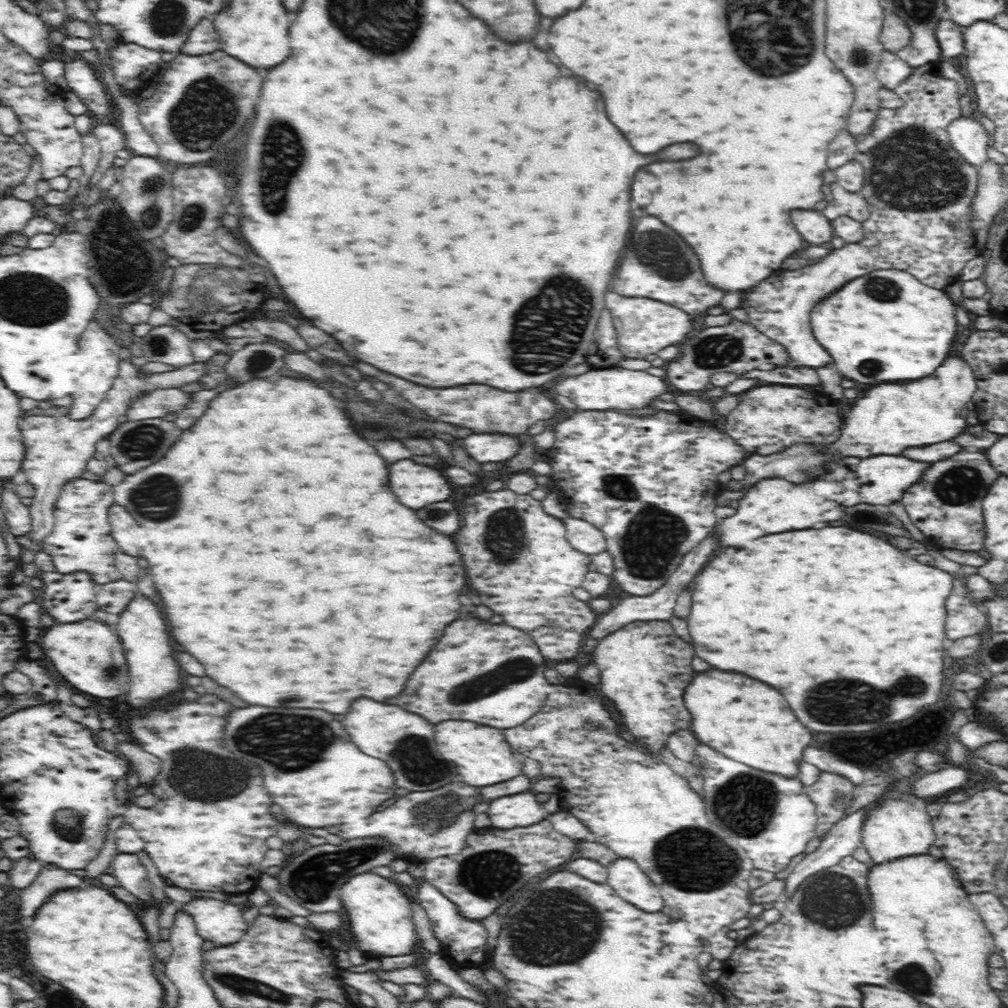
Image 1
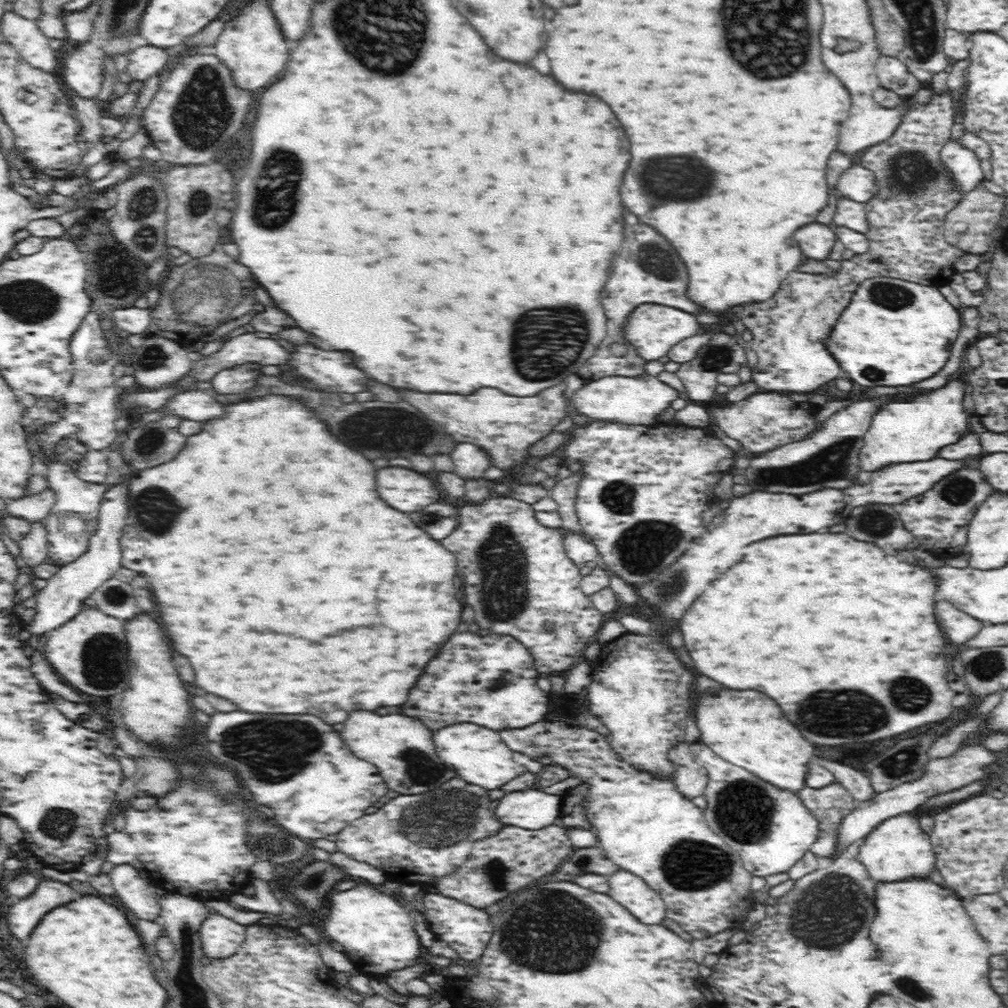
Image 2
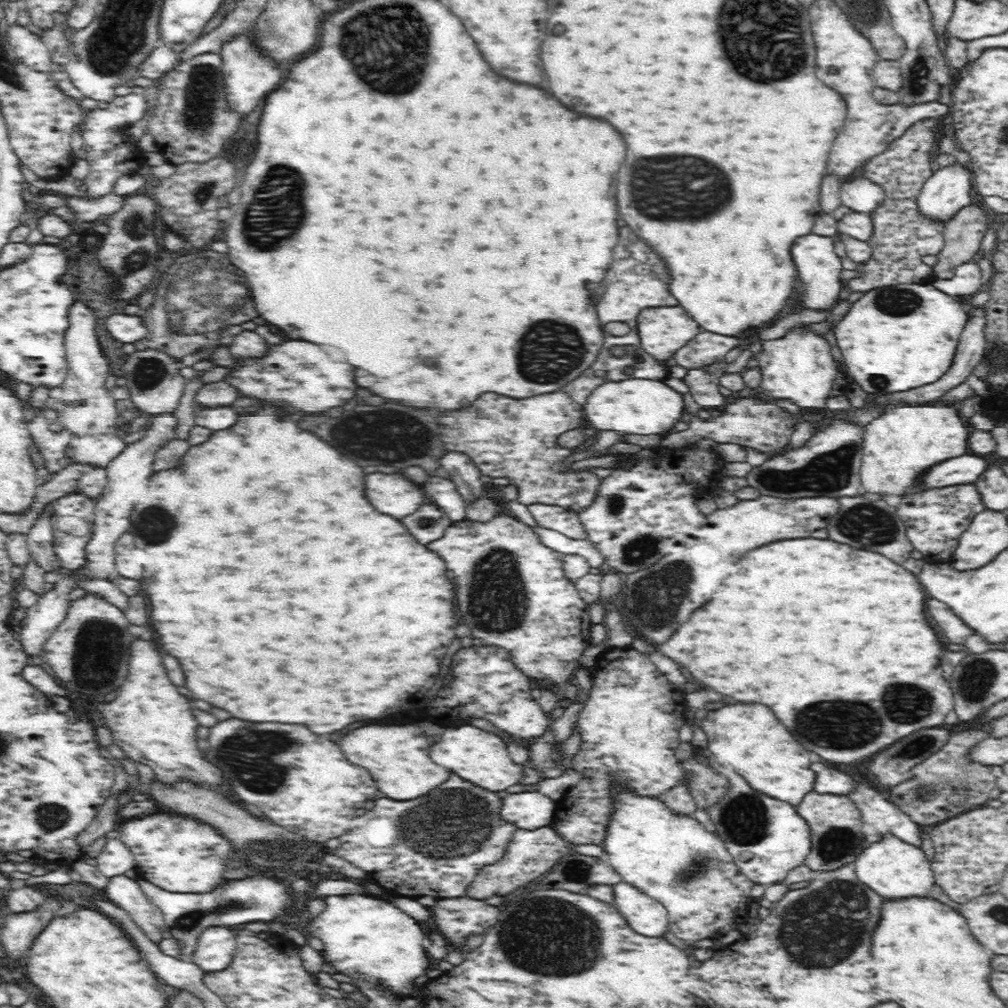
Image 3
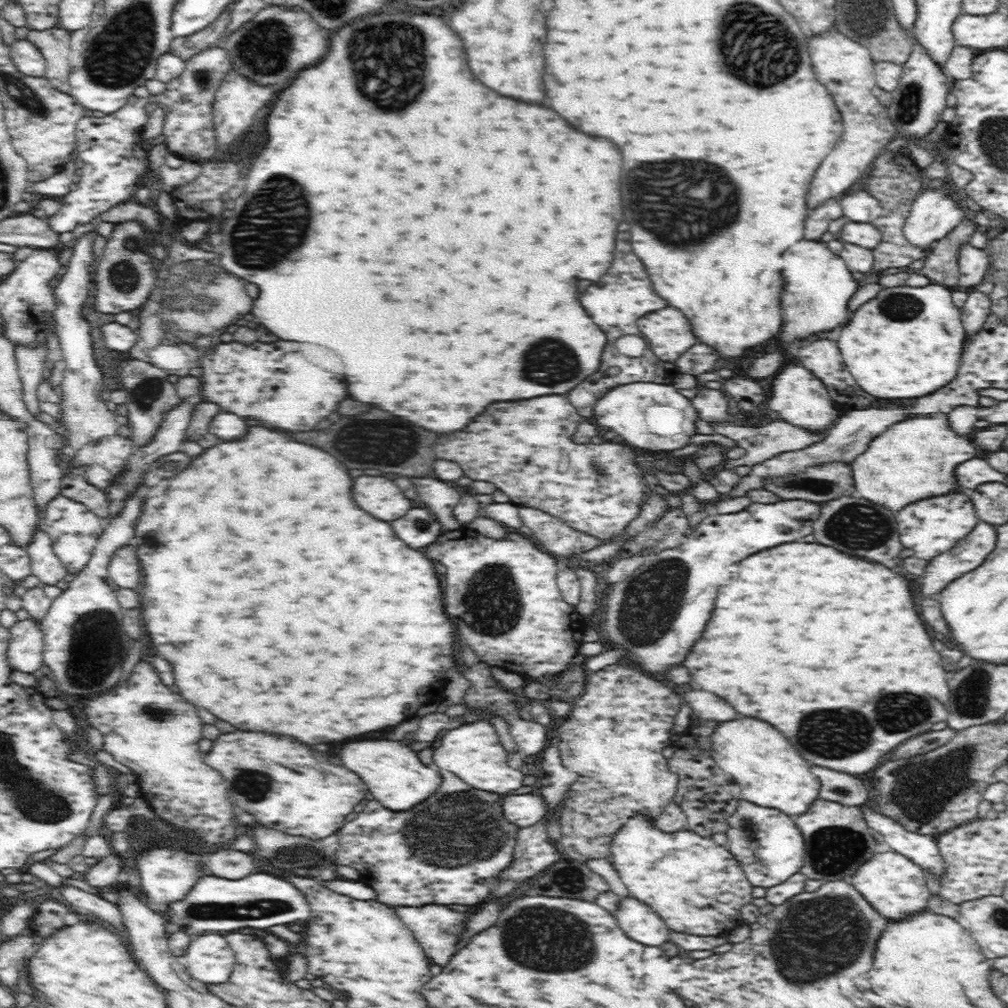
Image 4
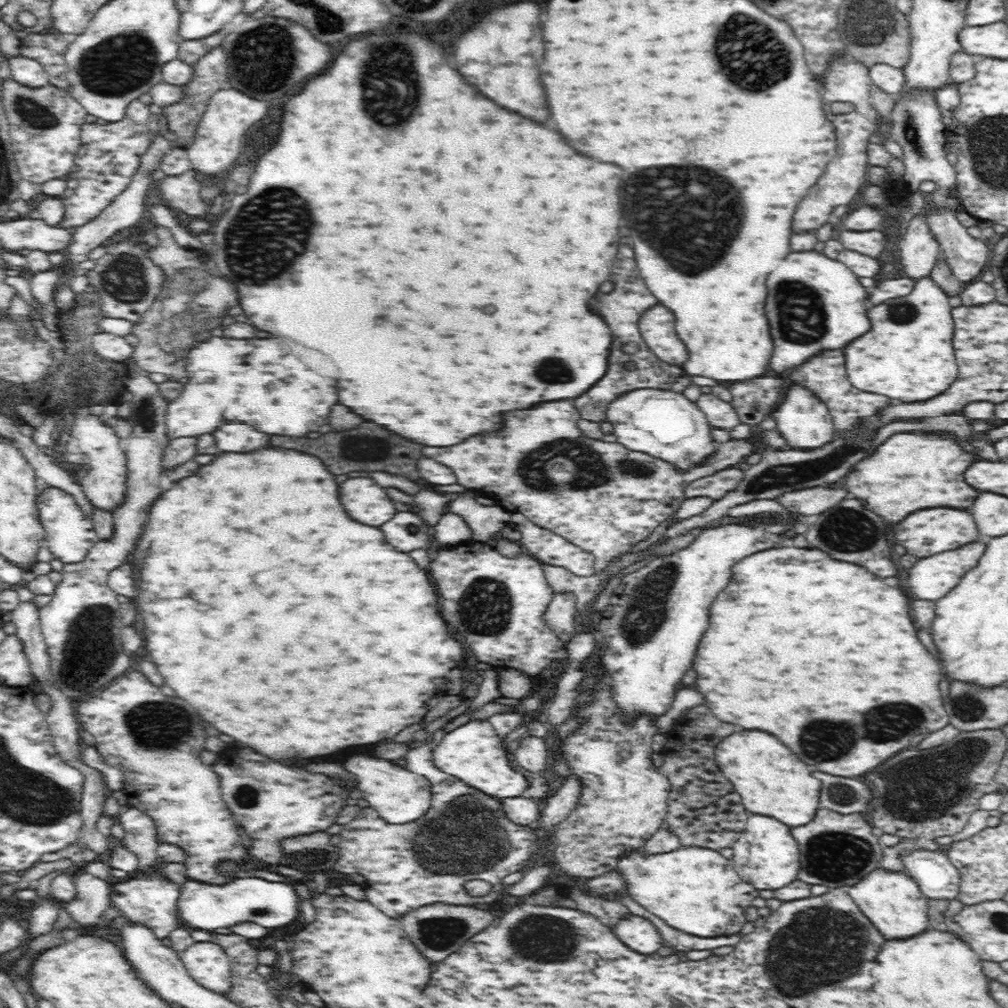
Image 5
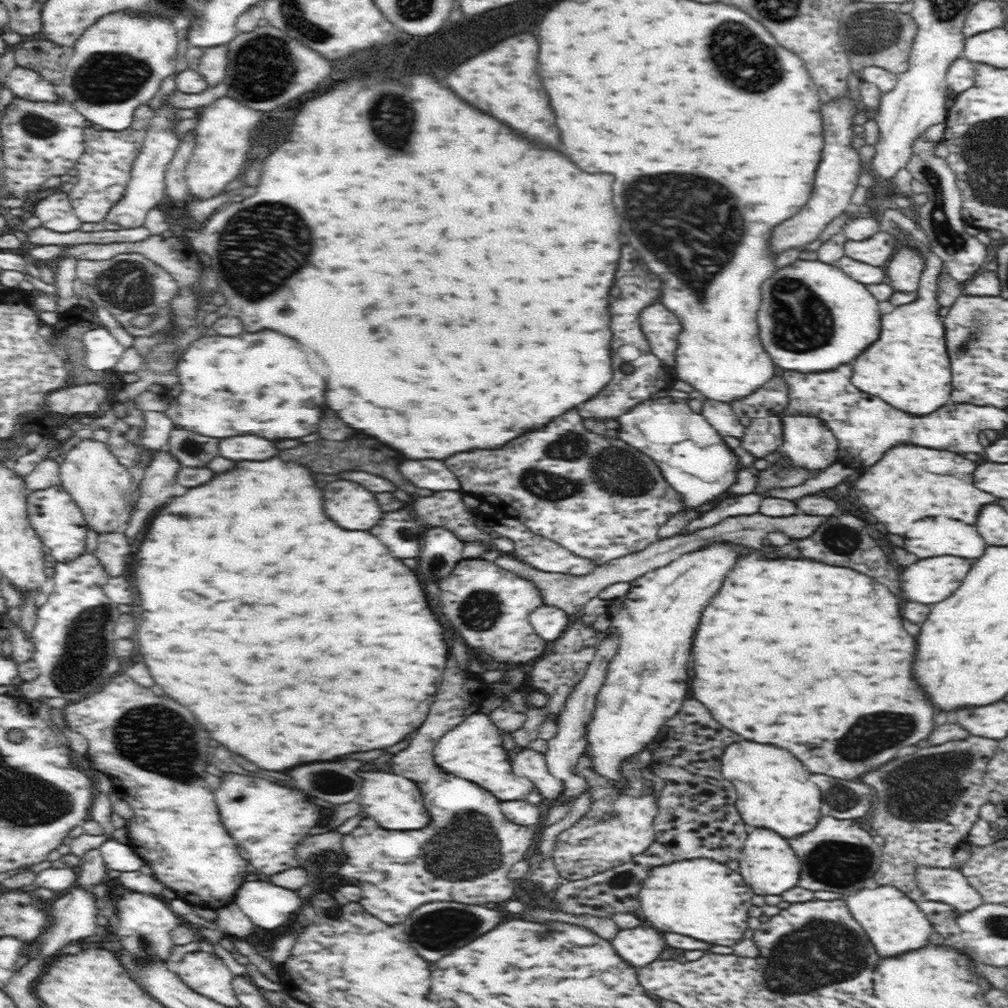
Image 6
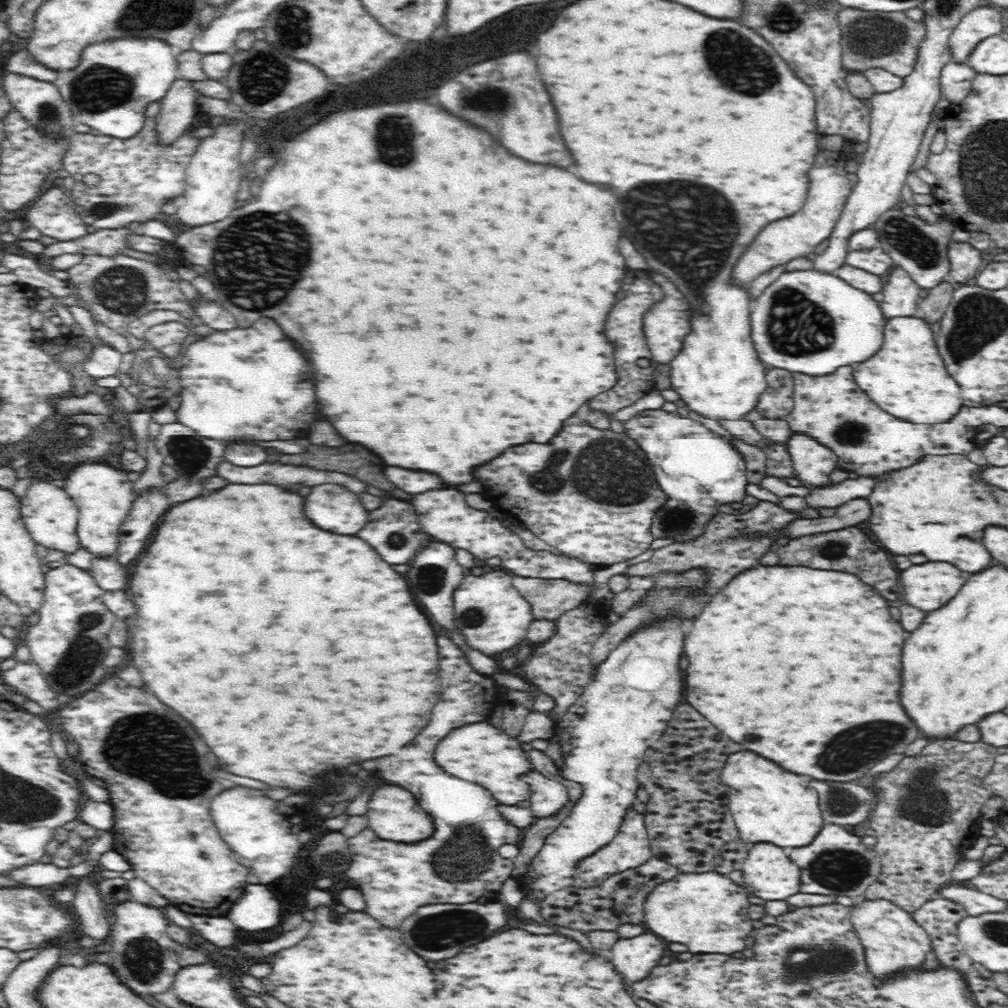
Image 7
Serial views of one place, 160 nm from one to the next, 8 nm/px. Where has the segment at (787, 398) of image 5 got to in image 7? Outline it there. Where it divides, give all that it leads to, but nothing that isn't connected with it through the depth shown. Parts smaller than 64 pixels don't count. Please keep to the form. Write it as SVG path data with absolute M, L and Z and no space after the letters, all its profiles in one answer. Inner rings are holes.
M792 433L785 444L796 477L811 484L812 488L828 483L830 472L842 466L839 458L815 438Z

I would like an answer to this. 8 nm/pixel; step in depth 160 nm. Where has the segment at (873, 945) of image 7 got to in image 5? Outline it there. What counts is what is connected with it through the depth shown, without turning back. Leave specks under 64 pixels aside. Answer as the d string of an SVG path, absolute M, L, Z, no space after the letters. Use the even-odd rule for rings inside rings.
M887 869L874 870L870 875L862 878L852 887L844 887L858 908L871 920L875 928L883 934L887 940L904 940L904 938L916 937L928 926L926 903L915 880L904 871L891 872Z

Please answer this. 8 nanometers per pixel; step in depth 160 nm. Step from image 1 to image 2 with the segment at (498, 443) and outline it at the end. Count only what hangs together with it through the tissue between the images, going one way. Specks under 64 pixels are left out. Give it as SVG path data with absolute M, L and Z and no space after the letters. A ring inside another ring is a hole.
M470 442L458 444L450 456L454 460L456 474L462 478L482 478L490 468L490 458L486 458L486 454L482 454L482 450Z

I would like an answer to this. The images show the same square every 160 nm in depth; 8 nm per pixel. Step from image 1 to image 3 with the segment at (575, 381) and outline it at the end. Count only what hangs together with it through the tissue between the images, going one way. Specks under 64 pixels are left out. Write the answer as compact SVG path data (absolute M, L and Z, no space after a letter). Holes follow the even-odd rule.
M636 378L604 382L592 390L582 404L586 425L592 431L599 433L603 430L614 430L624 434L662 434L670 430L680 418L684 410L682 394L672 390L662 380Z

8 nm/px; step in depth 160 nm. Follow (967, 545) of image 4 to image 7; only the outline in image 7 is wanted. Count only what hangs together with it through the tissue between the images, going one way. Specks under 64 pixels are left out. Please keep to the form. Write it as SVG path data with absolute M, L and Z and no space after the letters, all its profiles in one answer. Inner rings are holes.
M938 560L913 564L902 570L899 576L906 603L930 613L956 596L970 573L960 570L951 562Z

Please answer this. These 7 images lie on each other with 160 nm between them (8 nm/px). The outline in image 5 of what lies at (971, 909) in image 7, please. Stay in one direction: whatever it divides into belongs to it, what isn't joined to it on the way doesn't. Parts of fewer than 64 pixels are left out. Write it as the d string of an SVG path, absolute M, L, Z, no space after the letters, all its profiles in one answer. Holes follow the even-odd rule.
M912 849L902 854L900 861L924 897L940 900L957 898L960 874L943 850Z

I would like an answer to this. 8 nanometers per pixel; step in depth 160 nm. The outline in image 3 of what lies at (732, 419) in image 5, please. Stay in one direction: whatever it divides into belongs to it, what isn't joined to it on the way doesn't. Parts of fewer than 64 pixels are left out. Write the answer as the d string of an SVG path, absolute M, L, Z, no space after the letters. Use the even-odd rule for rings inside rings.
M720 360L718 364L712 362L712 364L704 364L700 368L688 370L683 381L690 389L696 404L706 410L726 404L726 398L718 390L720 386L719 378L728 367L728 362Z

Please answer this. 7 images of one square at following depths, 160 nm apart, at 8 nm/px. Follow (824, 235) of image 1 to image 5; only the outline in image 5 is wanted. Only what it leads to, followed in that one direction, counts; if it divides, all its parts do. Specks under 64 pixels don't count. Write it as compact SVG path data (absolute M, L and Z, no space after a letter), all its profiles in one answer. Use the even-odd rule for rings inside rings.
M814 249L810 251L791 252L774 270L774 274L768 276L768 300L765 310L770 320L770 332L774 338L774 352L770 356L770 370L775 375L786 375L786 368L800 366L804 358L816 356L824 348L844 348L846 344L868 333L871 325L868 309L865 306L868 301L868 290L860 284L858 276L852 273L848 266L837 259L830 259L823 252Z

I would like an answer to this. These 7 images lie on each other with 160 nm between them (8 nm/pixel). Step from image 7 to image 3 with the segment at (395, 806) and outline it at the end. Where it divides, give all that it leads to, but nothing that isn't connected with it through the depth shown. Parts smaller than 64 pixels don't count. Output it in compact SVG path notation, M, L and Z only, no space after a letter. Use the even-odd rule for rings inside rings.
M366 724L354 728L338 740L338 746L352 764L370 770L378 790L390 799L409 801L425 796L450 778L450 770L430 760L428 740L410 734L404 724Z

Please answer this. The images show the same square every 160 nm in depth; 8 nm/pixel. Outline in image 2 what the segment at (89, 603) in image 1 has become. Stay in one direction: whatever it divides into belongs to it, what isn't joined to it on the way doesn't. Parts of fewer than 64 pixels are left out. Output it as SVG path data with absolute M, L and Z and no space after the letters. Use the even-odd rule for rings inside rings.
M126 482L109 485L99 506L96 527L92 532L88 550L74 562L60 567L59 572L46 580L46 586L35 593L36 615L30 624L25 625L31 634L50 632L73 619L79 611L87 608L84 600L90 597L101 584L110 580L122 566L119 540L123 534L122 528L128 523L129 518L126 490L128 490Z

